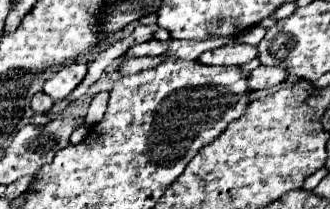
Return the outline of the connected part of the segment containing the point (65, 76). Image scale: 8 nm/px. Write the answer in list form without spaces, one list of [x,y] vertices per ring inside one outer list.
[[[70,64],[70,66],[64,66],[62,70],[54,72],[46,82],[44,82],[44,92],[54,98],[54,100],[60,100],[60,98],[68,98],[70,92],[84,80],[88,72],[88,66],[86,64]]]

